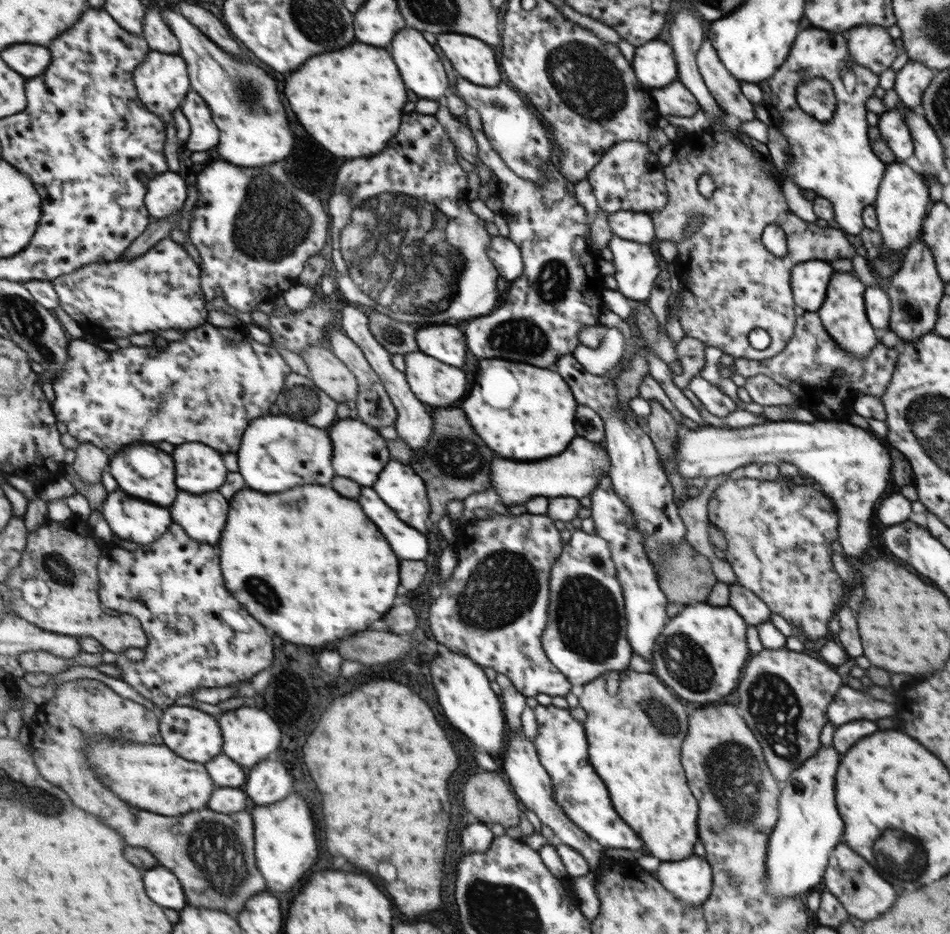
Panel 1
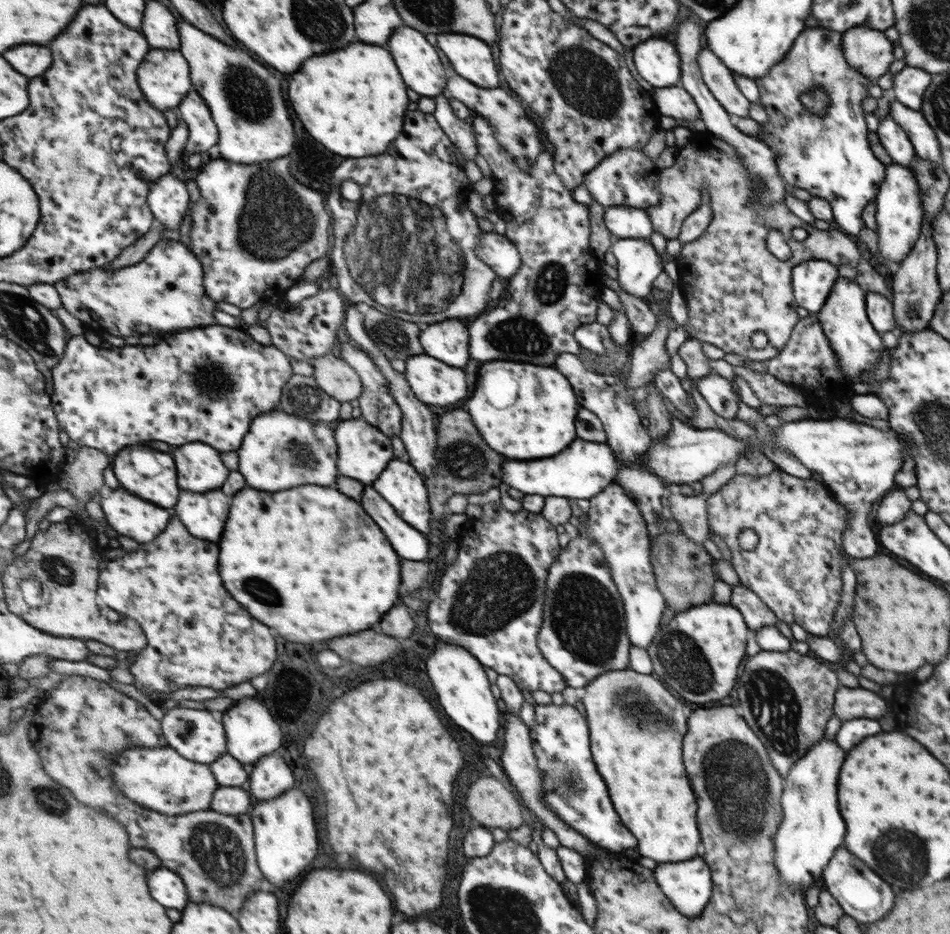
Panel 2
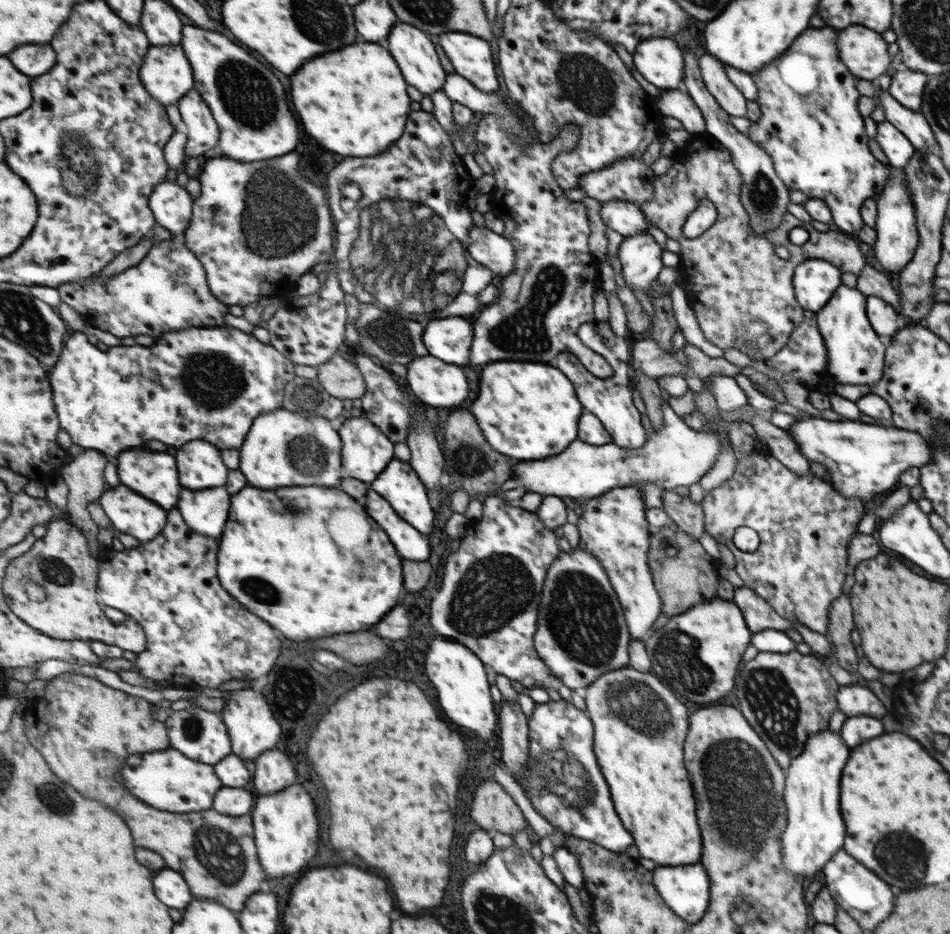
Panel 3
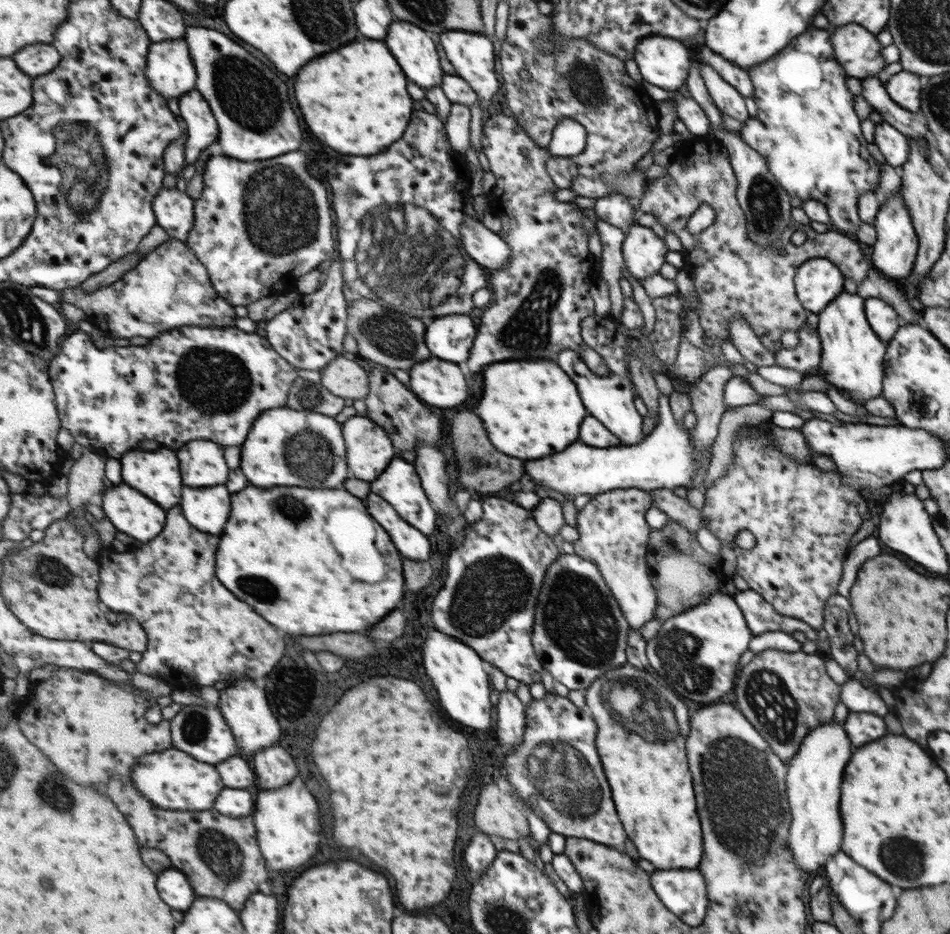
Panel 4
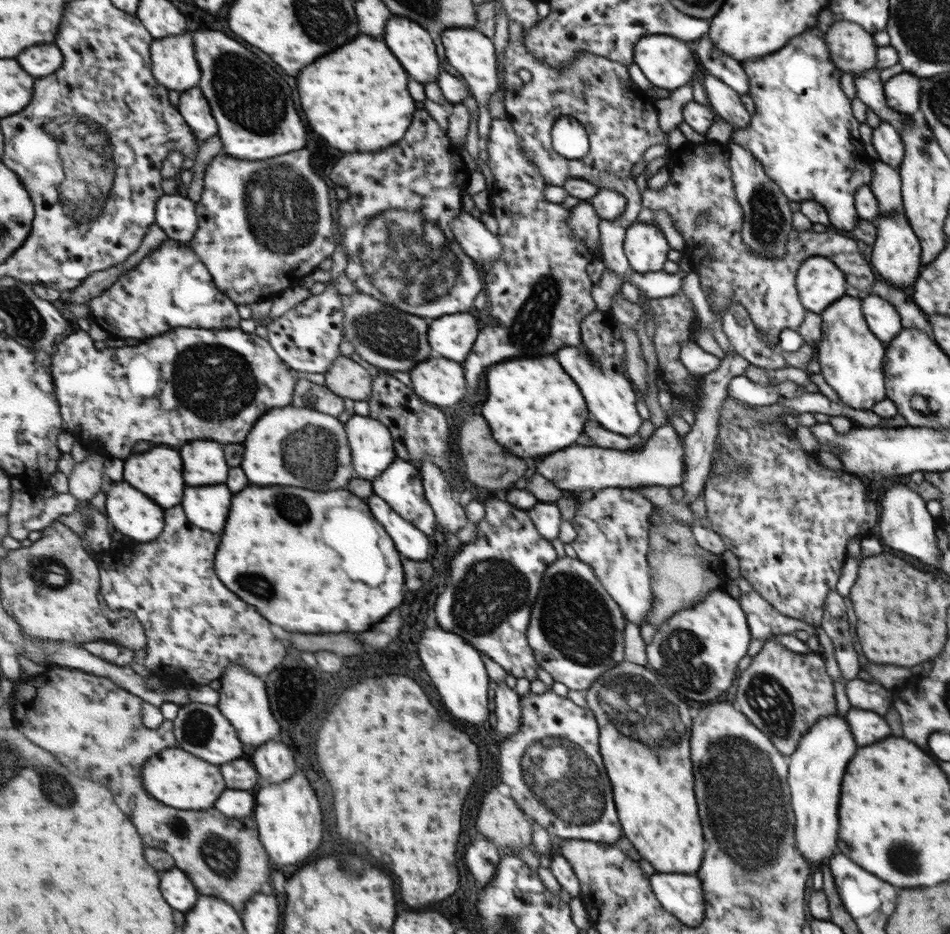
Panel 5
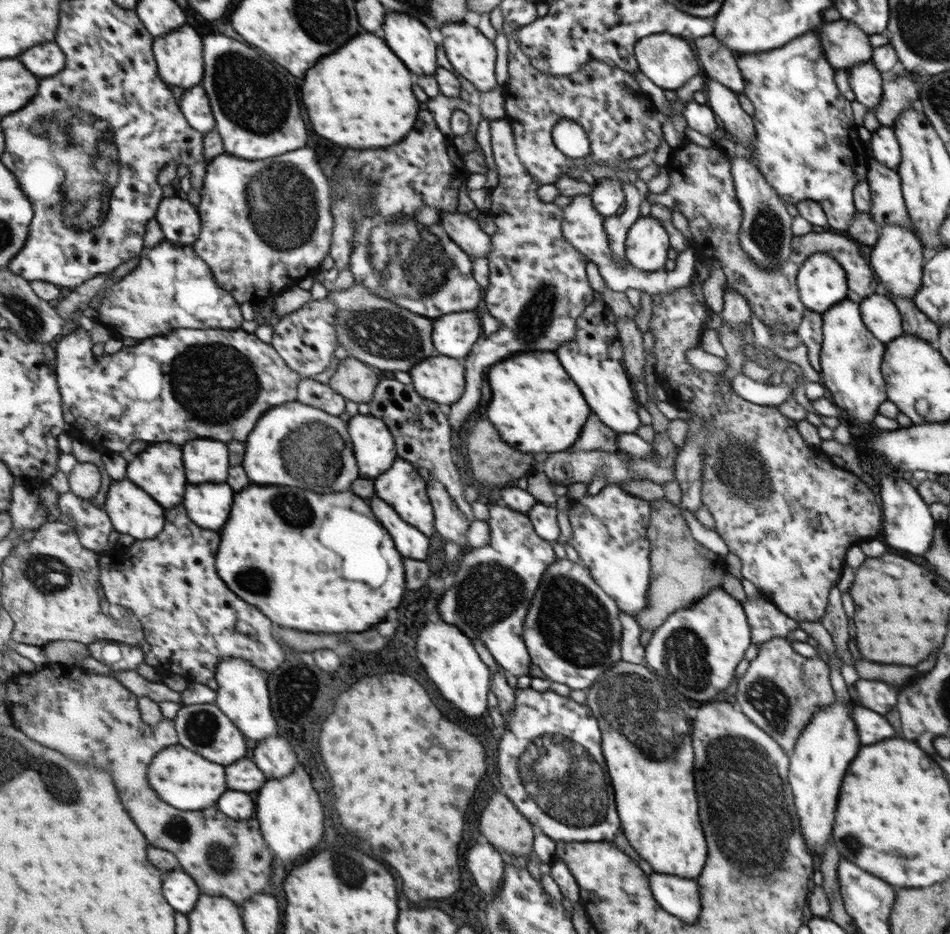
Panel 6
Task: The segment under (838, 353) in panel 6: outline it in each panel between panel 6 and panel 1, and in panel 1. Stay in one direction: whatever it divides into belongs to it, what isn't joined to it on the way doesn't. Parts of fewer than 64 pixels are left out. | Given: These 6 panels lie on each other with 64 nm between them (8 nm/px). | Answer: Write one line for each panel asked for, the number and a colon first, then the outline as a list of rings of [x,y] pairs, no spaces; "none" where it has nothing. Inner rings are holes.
1: [[[837,272],[829,280],[825,304],[819,310],[819,318],[825,330],[829,332],[829,338],[833,338],[833,342],[837,342],[841,350],[845,350],[849,356],[855,356],[855,358],[867,358],[877,346],[877,338],[873,332],[875,328],[871,326],[865,310],[865,288],[867,286],[863,286],[861,278],[857,278],[855,272],[843,272],[843,274]]]
2: [[[841,278],[837,284],[833,284],[833,292],[829,292],[827,304],[821,308],[821,312],[815,314],[825,332],[825,338],[829,338],[829,346],[833,346],[833,352],[837,354],[837,364],[841,376],[845,378],[859,378],[863,372],[871,372],[879,364],[885,350],[883,340],[869,322],[865,296],[867,294],[861,290],[861,286]]]
3: [[[837,288],[833,300],[825,310],[815,314],[821,338],[825,338],[827,350],[827,372],[833,376],[835,384],[855,384],[855,386],[875,386],[883,376],[885,348],[887,342],[877,336],[867,318],[867,298],[857,292],[857,288]]]
4: [[[841,292],[841,296],[837,296],[837,300],[833,300],[825,312],[817,314],[817,318],[817,336],[821,338],[819,376],[833,388],[849,392],[853,406],[863,406],[865,400],[881,396],[887,344],[881,342],[877,334],[873,334],[873,328],[865,318],[865,298]]]
5: [[[841,296],[841,300],[821,312],[819,318],[821,336],[817,346],[817,360],[823,380],[835,390],[839,404],[849,406],[851,410],[869,412],[875,404],[879,404],[879,400],[885,400],[885,344],[873,336],[873,330],[869,330],[861,298]]]

